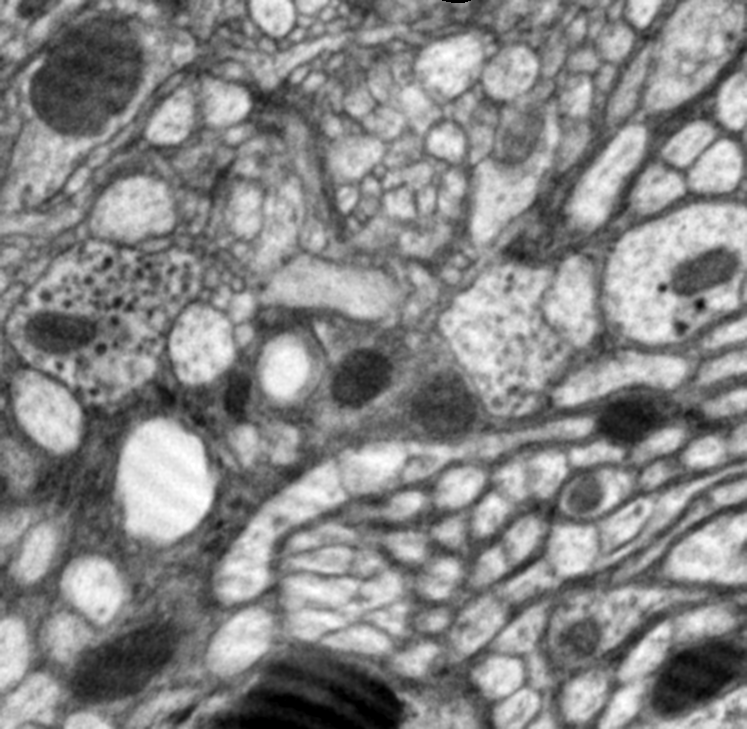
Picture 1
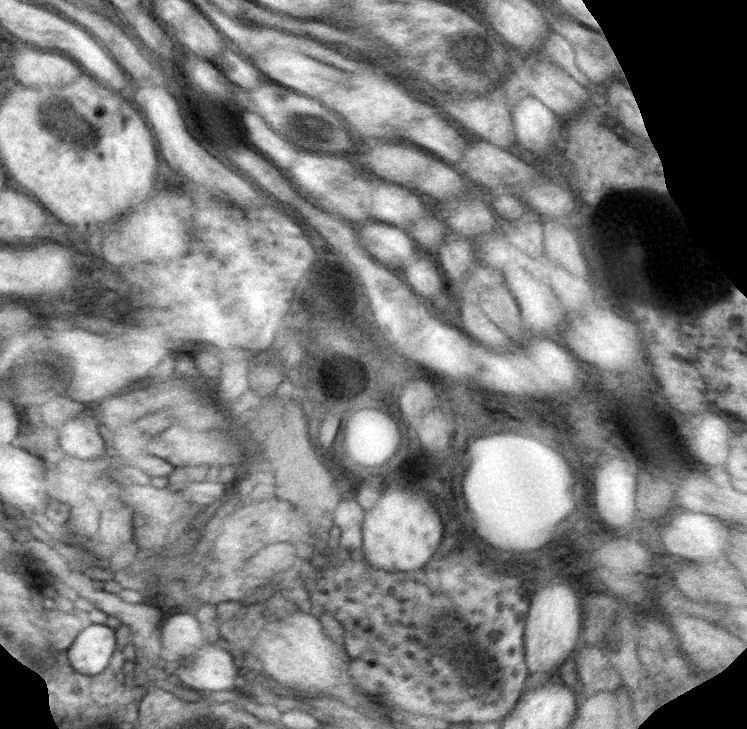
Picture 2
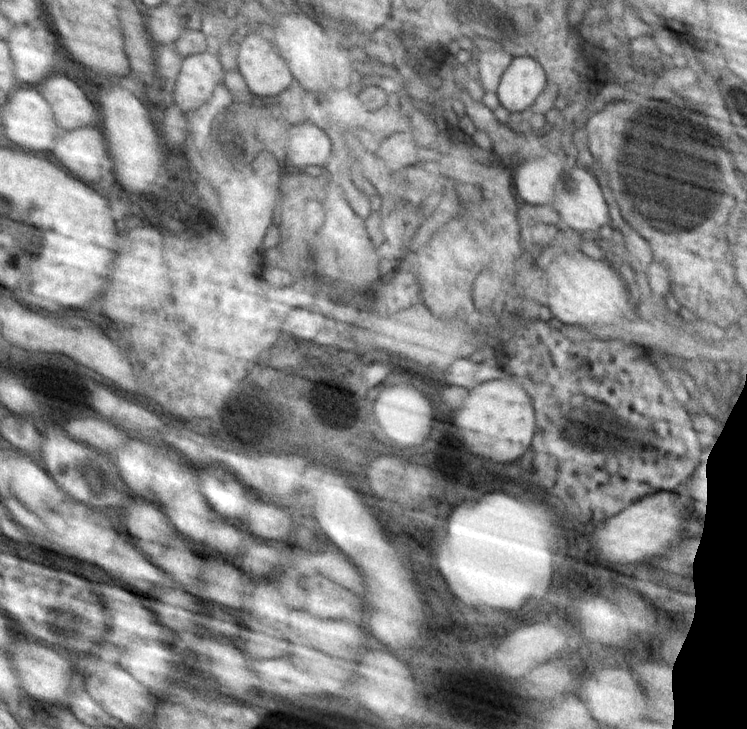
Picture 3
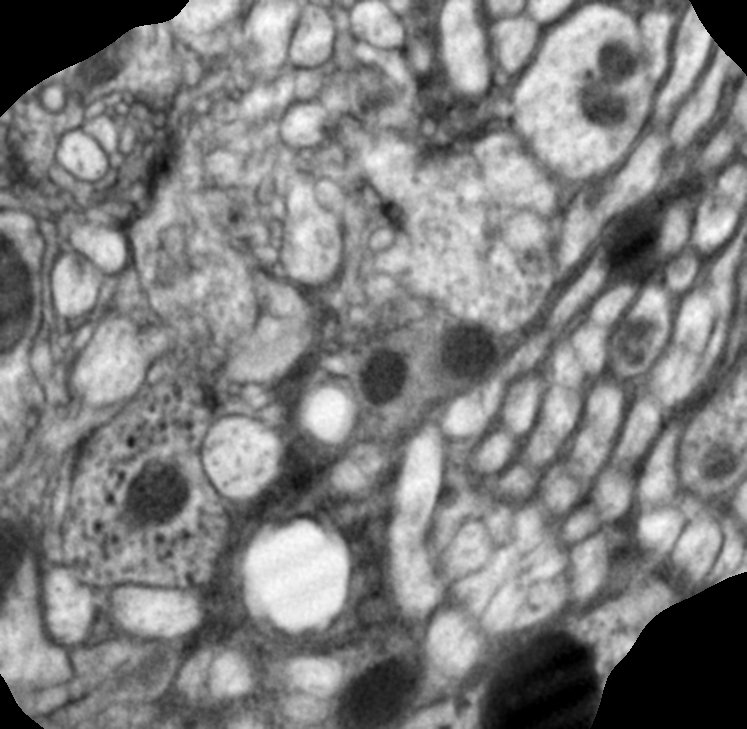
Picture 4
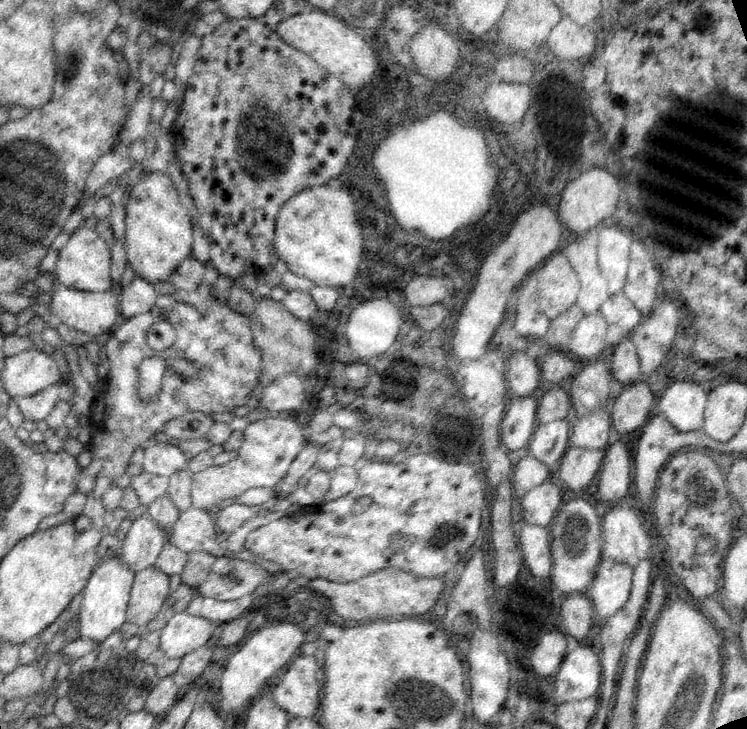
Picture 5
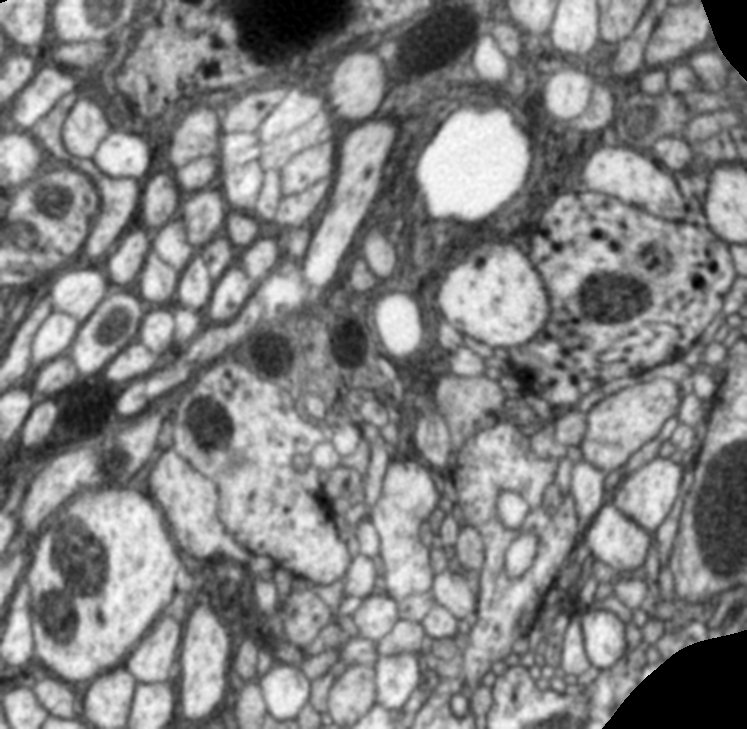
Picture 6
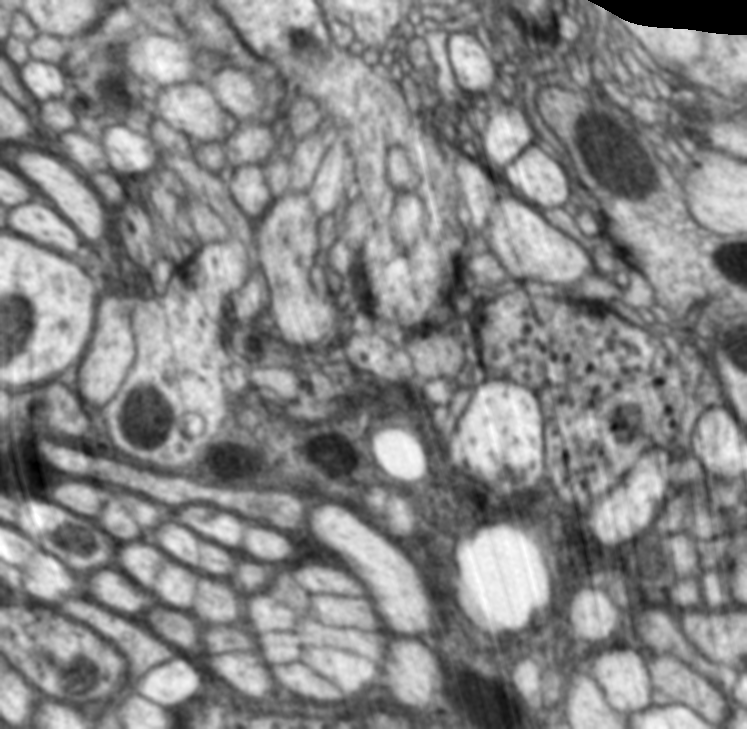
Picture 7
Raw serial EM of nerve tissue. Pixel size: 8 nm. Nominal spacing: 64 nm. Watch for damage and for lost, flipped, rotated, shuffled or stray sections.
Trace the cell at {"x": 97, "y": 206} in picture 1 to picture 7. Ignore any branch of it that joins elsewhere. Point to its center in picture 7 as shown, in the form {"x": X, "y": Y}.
{"x": 520, "y": 237}

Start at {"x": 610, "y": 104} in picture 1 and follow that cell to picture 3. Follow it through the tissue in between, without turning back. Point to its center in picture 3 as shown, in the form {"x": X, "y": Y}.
{"x": 141, "y": 58}

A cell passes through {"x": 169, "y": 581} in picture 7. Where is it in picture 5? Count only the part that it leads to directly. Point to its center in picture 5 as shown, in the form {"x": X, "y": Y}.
{"x": 592, "y": 432}

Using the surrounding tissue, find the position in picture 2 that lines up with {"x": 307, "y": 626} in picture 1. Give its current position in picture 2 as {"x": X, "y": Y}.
{"x": 577, "y": 296}

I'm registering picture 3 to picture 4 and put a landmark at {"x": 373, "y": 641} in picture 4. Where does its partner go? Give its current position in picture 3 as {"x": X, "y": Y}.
{"x": 447, "y": 645}

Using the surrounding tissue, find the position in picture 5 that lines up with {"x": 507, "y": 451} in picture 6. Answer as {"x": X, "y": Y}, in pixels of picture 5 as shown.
{"x": 229, "y": 345}

